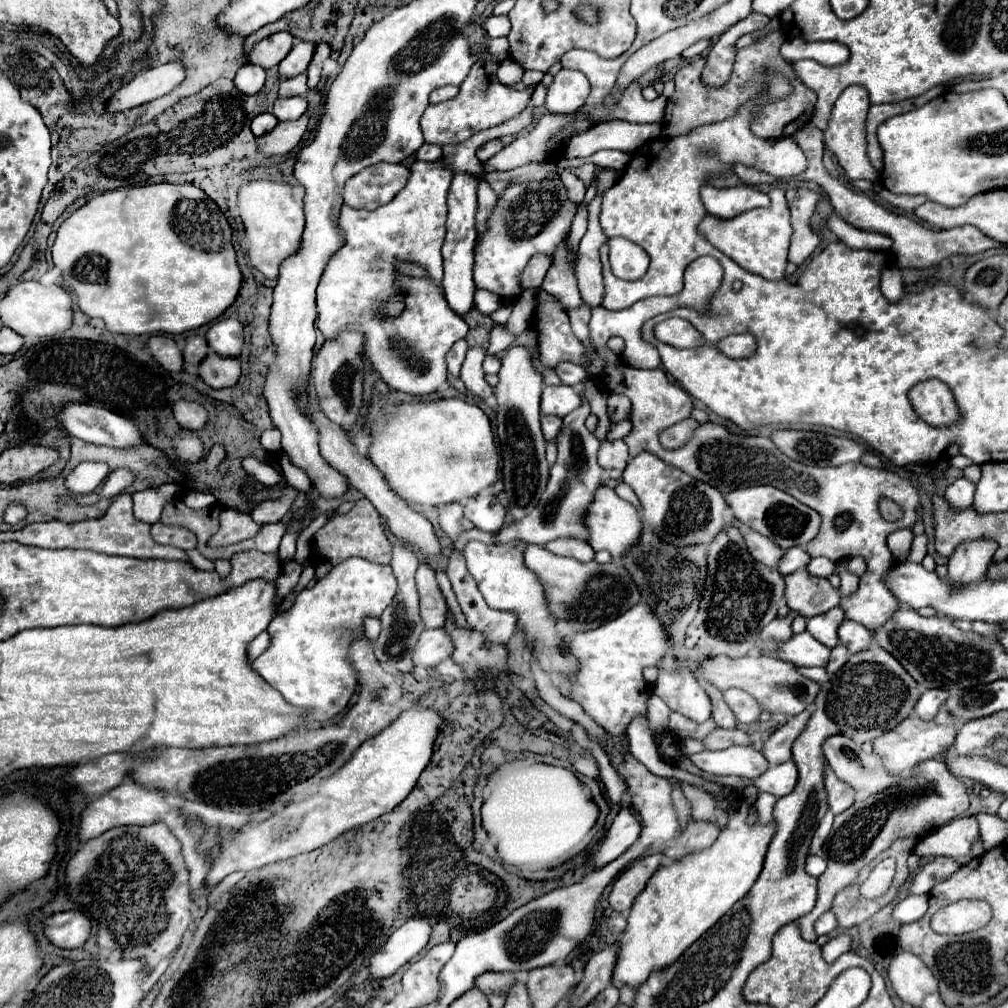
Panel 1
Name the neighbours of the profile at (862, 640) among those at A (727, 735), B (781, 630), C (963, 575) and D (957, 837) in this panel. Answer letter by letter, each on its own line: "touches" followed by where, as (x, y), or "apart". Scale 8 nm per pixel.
A: apart
B: apart
C: apart
D: apart

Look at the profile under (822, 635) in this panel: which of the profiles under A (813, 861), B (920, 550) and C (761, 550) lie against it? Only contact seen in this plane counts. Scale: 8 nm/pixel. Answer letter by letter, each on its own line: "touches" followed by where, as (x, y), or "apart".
A: apart
B: apart
C: apart

